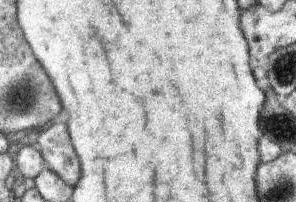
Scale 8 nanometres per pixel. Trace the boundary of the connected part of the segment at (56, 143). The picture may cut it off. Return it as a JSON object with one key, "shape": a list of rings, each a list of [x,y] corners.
{"shape":[[[54,124],[42,130],[36,142],[46,166],[65,183],[74,186],[80,178],[80,162],[78,156],[74,154],[66,126]]]}

